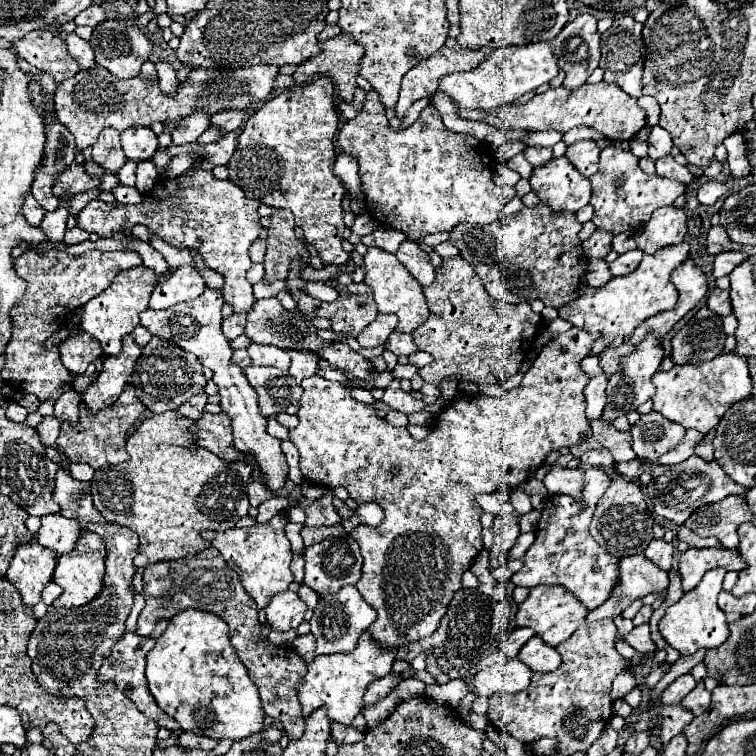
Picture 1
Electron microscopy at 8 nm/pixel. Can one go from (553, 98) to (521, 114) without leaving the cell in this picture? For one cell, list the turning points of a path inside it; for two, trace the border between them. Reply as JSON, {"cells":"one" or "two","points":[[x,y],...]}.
{"cells":"one","points":[[537,108]]}

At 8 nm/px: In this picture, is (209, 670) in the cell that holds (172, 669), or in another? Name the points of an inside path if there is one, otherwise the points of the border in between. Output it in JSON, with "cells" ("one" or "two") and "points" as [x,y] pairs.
{"cells":"one","points":[[199,679]]}

